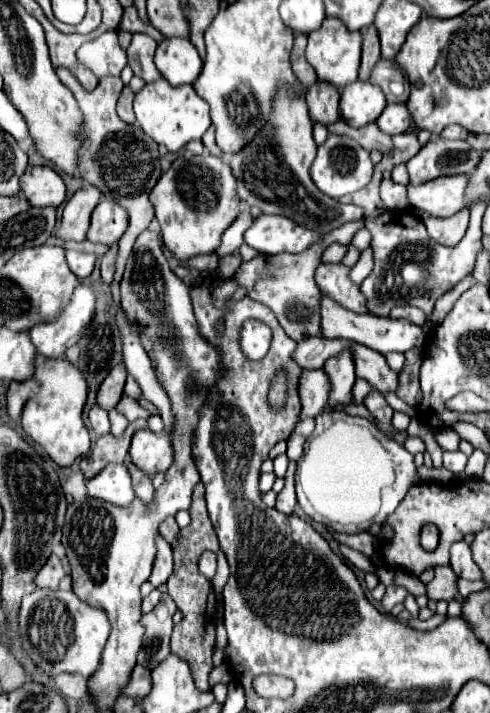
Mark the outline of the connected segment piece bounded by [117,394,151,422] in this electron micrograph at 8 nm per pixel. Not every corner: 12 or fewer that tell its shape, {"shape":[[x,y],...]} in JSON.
{"shape":[[135,398],[119,400],[117,410],[129,422],[151,416]]}

